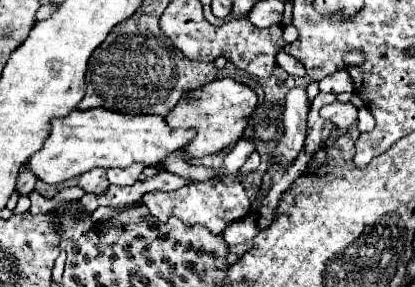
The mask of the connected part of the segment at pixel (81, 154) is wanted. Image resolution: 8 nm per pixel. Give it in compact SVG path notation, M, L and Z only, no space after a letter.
M73 109L67 117L59 117L55 121L51 121L51 133L45 139L43 147L27 161L27 167L45 183L63 183L67 179L79 177L81 173L95 169L95 167L127 167L131 163L143 163L147 167L155 167L159 165L165 157L185 149L191 139L195 137L195 129L171 129L165 123L165 117L159 115L125 115L125 113L117 113L117 111L109 111L109 109Z

